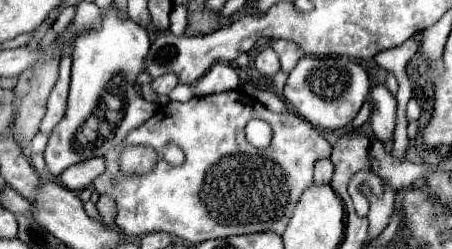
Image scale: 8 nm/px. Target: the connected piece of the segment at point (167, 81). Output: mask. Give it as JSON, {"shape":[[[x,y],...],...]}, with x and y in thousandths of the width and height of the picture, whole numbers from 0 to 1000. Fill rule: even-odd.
{"shape":[[[367,297],[367,305],[354,305],[350,321],[336,329],[336,361],[345,369],[345,386],[367,386],[376,378],[376,361],[394,337],[394,313],[385,297]]]}

